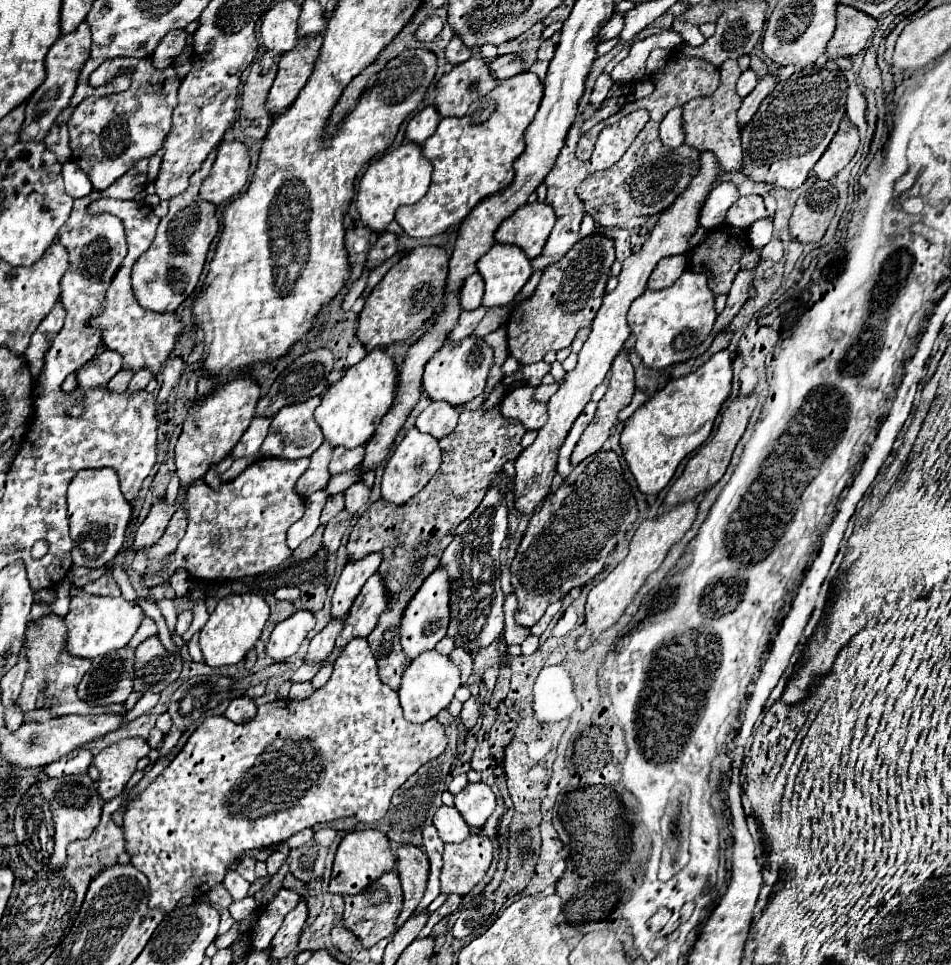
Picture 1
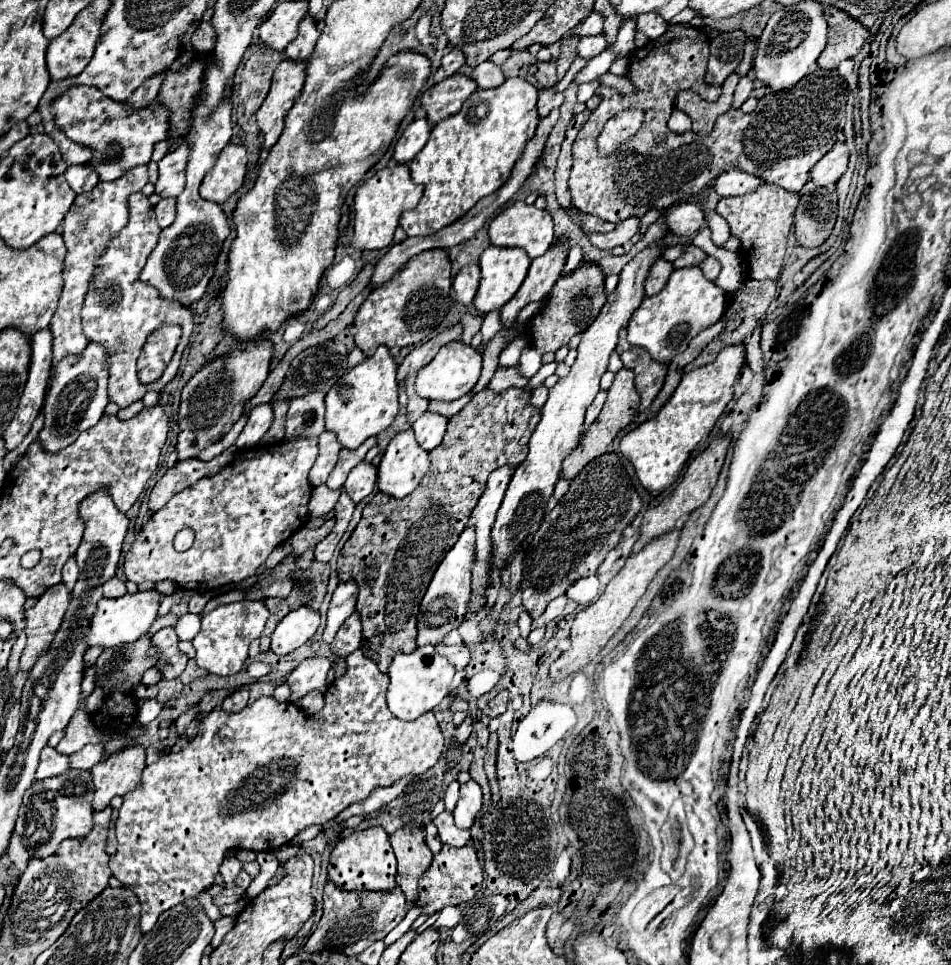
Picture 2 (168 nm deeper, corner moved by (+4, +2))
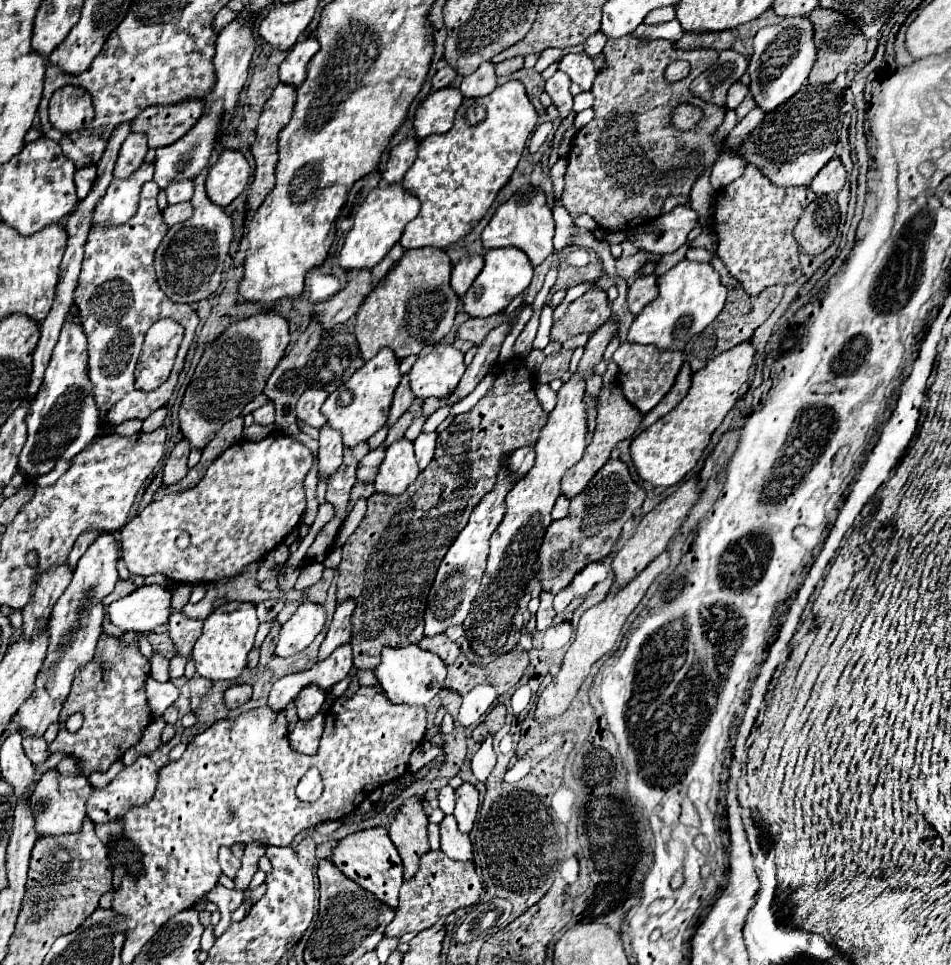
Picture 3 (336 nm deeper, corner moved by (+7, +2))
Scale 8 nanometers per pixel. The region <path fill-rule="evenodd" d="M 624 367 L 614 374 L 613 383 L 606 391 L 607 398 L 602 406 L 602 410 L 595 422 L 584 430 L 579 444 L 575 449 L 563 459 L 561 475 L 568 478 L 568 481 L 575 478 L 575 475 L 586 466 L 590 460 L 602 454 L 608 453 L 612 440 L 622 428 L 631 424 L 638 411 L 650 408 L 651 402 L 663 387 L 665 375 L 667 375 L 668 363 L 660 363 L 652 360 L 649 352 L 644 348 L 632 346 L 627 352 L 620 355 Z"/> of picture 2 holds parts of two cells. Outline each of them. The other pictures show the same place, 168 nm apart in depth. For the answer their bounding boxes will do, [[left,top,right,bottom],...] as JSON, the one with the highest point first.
[[620,346,668,411],[561,367,640,481]]

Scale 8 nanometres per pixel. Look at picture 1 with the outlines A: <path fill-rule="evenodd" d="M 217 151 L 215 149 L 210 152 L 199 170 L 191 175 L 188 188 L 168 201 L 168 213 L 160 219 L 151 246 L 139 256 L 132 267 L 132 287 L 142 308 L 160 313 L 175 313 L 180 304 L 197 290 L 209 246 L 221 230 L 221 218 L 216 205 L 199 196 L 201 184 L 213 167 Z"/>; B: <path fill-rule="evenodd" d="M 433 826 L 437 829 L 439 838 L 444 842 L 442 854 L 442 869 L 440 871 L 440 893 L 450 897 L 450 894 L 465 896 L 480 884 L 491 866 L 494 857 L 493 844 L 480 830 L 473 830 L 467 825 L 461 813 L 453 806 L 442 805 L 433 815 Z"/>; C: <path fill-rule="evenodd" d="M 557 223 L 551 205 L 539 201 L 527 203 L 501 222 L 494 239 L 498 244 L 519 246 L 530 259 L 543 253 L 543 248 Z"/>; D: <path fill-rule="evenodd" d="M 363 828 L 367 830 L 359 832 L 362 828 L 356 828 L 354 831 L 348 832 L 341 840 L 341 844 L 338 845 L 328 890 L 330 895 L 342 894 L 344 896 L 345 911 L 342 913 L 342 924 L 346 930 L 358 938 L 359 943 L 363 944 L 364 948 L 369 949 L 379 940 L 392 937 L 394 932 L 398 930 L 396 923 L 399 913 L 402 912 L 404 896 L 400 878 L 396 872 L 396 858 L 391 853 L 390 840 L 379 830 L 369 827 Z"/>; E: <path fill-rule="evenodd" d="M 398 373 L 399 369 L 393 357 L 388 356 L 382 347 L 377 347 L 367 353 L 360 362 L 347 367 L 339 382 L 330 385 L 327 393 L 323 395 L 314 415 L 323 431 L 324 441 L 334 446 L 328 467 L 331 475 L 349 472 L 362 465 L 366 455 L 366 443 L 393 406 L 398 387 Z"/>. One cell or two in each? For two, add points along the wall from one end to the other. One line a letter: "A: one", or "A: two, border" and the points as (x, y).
A: one
B: two, border (473, 830), (458, 843), (444, 843)
C: one
D: two, border (395, 869), (385, 871), (357, 893), (344, 896)
E: two, border (365, 444), (362, 443), (352, 448), (341, 445), (334, 447)

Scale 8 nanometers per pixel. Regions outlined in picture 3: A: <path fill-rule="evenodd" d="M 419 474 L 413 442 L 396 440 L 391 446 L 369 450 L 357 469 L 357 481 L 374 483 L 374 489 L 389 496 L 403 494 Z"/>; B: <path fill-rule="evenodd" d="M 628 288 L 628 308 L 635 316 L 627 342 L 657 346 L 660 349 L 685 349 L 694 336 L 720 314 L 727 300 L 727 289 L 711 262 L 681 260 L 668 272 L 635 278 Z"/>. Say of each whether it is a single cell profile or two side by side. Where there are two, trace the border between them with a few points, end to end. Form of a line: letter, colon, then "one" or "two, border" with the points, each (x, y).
A: two, border (387, 448), (384, 458), (373, 477), (373, 481)
B: two, border (657, 276), (657, 295), (636, 316)

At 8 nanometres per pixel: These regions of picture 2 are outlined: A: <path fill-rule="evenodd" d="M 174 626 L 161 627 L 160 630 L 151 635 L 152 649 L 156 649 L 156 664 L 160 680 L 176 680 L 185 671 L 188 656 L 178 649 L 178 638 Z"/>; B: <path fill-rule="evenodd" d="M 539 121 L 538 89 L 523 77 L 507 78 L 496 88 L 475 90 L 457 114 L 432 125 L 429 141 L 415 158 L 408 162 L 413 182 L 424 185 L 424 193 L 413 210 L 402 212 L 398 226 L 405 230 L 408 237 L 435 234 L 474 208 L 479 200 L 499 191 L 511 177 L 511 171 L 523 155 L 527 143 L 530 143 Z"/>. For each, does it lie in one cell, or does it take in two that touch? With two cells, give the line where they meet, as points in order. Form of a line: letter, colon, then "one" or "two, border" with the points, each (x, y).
A: one
B: one

